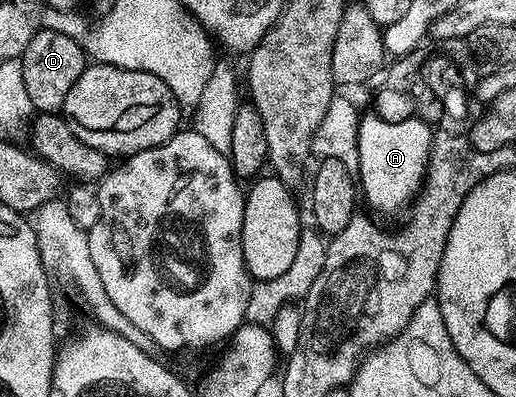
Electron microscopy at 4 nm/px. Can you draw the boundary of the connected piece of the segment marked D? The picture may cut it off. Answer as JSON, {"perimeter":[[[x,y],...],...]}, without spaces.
{"perimeter":[[[45,26],[39,27],[38,33],[28,42],[28,50],[21,56],[22,73],[24,74],[24,90],[28,90],[28,98],[32,102],[35,113],[61,113],[64,98],[68,98],[68,90],[76,86],[76,78],[88,67],[85,48],[73,36],[57,32]]]}

